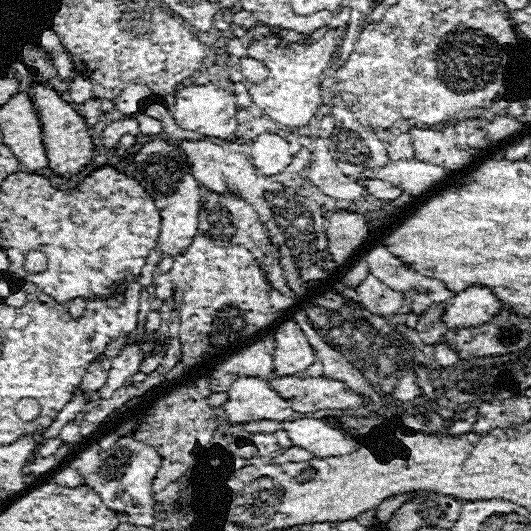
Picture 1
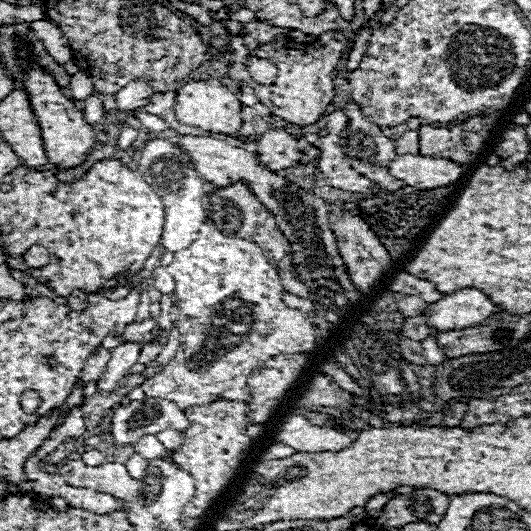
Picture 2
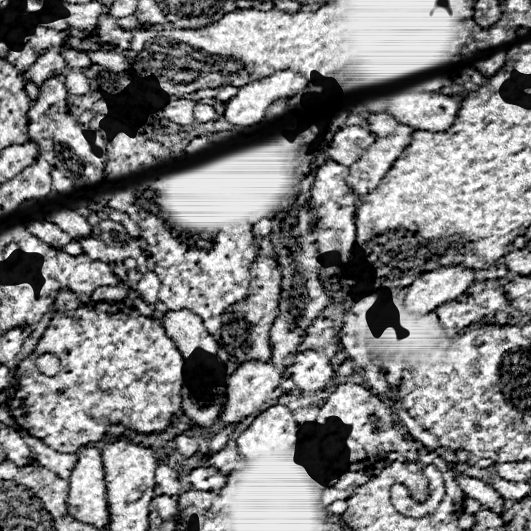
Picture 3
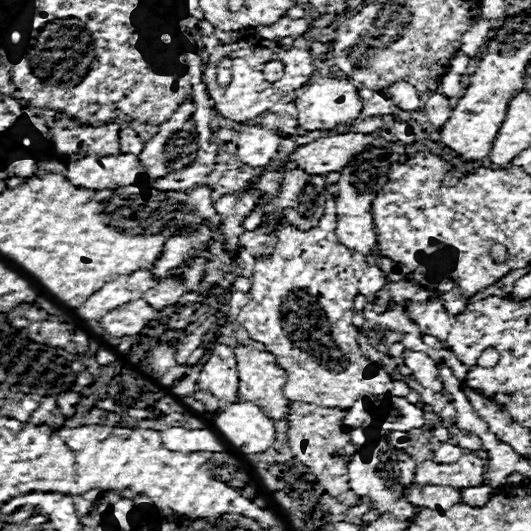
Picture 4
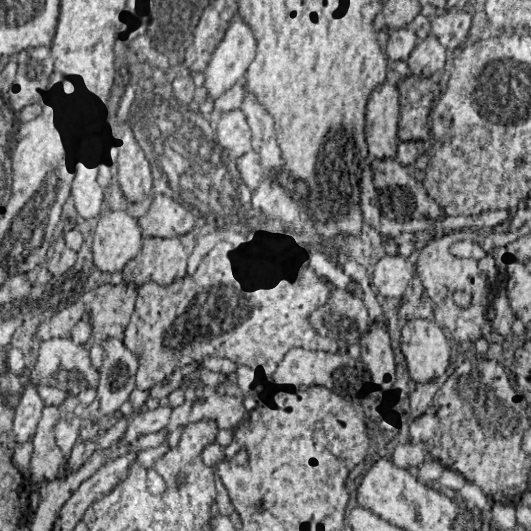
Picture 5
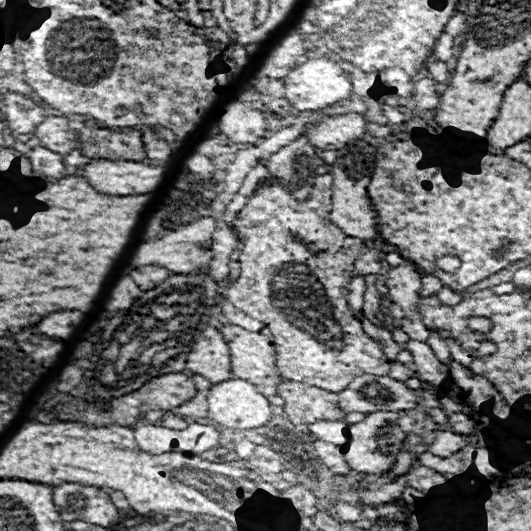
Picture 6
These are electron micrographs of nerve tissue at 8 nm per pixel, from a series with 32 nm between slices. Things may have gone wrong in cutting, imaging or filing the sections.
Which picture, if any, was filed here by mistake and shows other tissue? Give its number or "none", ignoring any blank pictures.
none

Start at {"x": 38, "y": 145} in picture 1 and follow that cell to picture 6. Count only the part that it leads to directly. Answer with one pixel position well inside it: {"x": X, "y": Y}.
{"x": 521, "y": 108}

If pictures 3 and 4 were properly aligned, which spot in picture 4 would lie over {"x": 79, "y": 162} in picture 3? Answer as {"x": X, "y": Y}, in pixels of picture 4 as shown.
{"x": 380, "y": 471}

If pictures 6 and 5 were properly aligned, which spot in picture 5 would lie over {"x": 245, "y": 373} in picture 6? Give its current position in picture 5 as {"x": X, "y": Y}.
{"x": 147, "y": 250}

